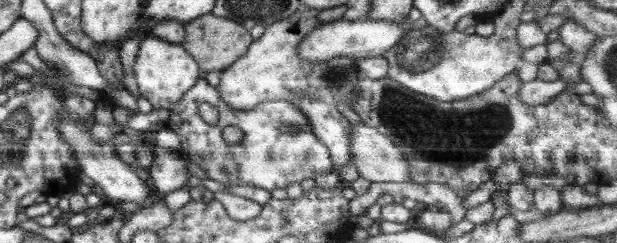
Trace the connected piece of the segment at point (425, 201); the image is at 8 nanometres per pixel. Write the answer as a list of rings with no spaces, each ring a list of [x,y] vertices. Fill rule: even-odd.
[[[373,182],[366,194],[356,196],[349,200],[350,212],[354,216],[362,216],[365,210],[377,201],[381,194],[400,195],[419,202],[421,207],[436,207],[446,211],[452,216],[451,226],[465,220],[466,208],[462,205],[462,199],[448,186],[438,182],[428,184],[414,184],[406,182]]]

